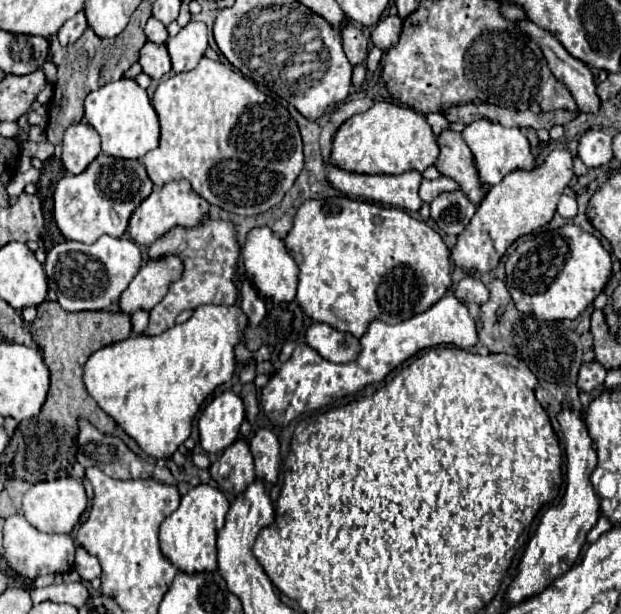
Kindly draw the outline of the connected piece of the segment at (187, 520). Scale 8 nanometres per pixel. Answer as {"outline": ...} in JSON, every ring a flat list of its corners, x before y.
{"outline":[[199,484,191,488,183,498,181,506,165,518,159,532,161,550,165,556,187,574,193,574,195,570,215,570,217,568,217,548,215,538,219,532,219,526,225,522,229,510,227,496,211,484]]}

